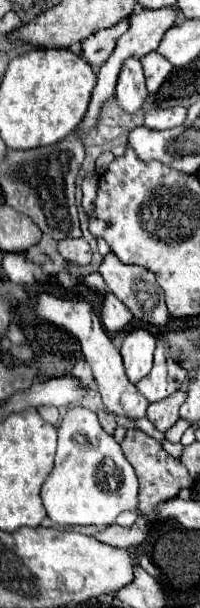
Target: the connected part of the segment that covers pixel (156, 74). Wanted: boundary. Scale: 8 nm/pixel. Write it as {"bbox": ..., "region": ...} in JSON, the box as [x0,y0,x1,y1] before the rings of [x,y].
{"bbox":[141,51,173,95],"region":[[[157,51],[147,53],[141,63],[143,63],[143,71],[145,71],[147,91],[151,95],[155,95],[157,89],[161,87],[161,83],[165,81],[165,77],[169,75],[169,71],[173,69],[173,65],[169,65],[169,61],[165,61],[165,57],[161,57]]]}

